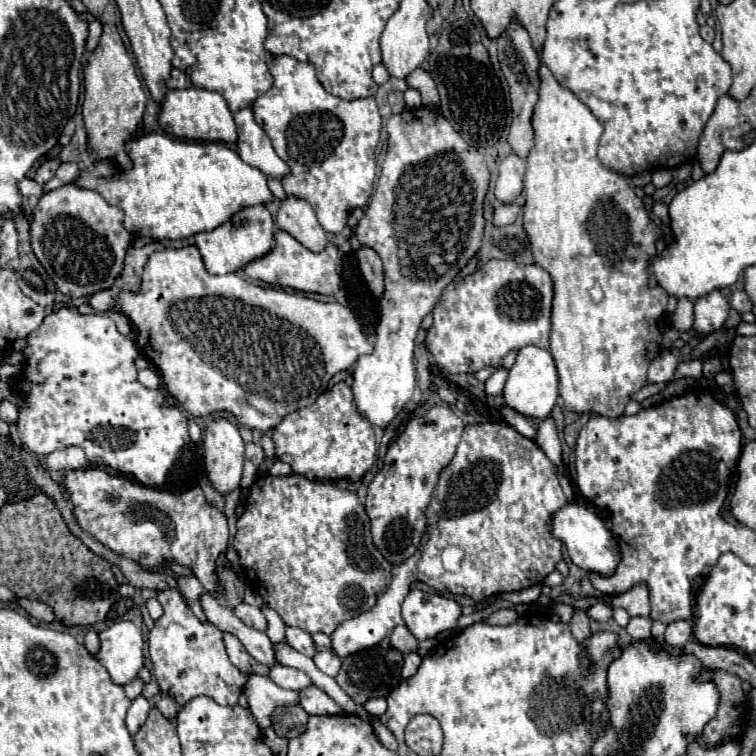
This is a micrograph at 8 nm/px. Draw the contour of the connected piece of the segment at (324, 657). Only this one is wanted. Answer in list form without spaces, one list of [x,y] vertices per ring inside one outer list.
[[[322,650],[322,652],[316,652],[314,656],[314,664],[328,676],[336,676],[340,666],[342,666],[342,658],[336,656],[332,650]]]

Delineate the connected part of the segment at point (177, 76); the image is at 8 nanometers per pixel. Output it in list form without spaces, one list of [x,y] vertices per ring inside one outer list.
[[[172,70],[172,76],[170,76],[170,80],[168,80],[168,86],[170,88],[180,88],[180,90],[184,90],[184,88],[190,88],[192,86],[192,80],[184,74],[184,72],[180,72],[180,70]]]

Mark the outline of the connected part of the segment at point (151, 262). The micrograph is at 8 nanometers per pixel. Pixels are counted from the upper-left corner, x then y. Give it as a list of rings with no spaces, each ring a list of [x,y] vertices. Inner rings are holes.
[[[184,246],[180,249],[164,249],[160,252],[150,254],[146,266],[144,266],[144,274],[142,274],[142,286],[136,292],[128,292],[122,290],[116,296],[116,302],[112,306],[112,312],[124,314],[126,318],[130,318],[132,330],[136,332],[136,346],[138,350],[142,350],[142,354],[154,362],[154,366],[158,368],[168,392],[184,406],[184,410],[192,416],[208,416],[216,410],[226,410],[232,412],[234,416],[238,416],[240,424],[248,426],[248,428],[258,428],[258,430],[270,430],[274,428],[286,414],[296,412],[304,406],[310,406],[316,402],[316,398],[326,390],[330,378],[342,370],[348,370],[362,354],[370,354],[373,351],[373,344],[368,340],[362,326],[356,319],[354,312],[348,305],[336,304],[336,302],[316,302],[306,298],[300,292],[288,292],[288,290],[274,290],[274,288],[262,288],[262,286],[254,286],[248,284],[246,280],[242,280],[236,274],[226,274],[226,276],[214,276],[208,274],[202,262],[202,256],[198,252],[196,246]]]

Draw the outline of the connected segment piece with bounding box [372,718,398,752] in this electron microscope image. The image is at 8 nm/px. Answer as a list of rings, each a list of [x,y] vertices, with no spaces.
[[[374,718],[372,720],[372,724],[374,724],[374,732],[376,732],[376,736],[378,736],[378,740],[388,748],[388,750],[398,750],[398,744],[396,744],[396,738],[394,738],[394,734],[386,728],[386,726],[382,726],[380,722],[378,722],[378,718]]]

